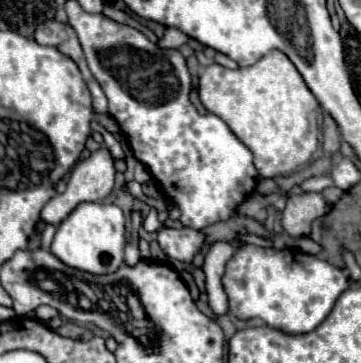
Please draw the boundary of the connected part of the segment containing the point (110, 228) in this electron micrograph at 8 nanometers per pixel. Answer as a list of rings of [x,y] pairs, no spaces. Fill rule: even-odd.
[[[80,203],[56,229],[50,251],[68,267],[108,275],[122,267],[126,245],[126,219],[120,207],[108,203]]]

